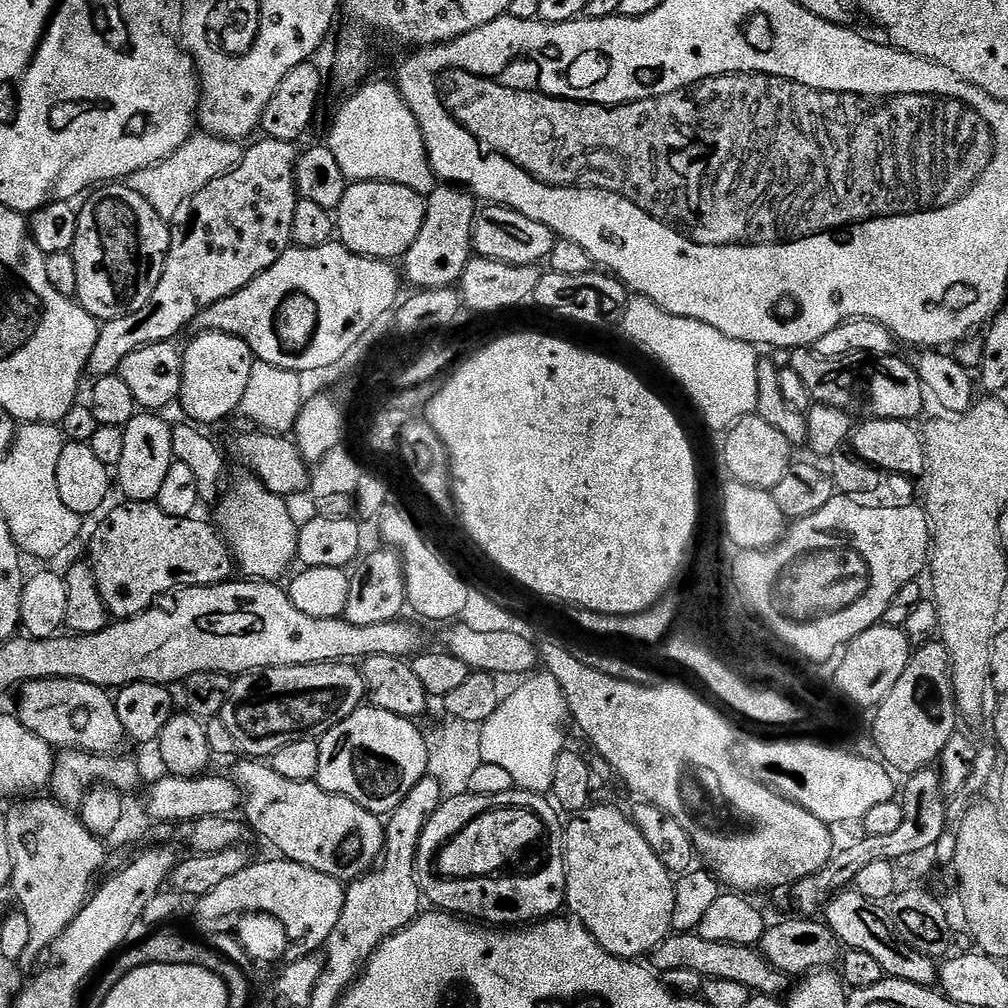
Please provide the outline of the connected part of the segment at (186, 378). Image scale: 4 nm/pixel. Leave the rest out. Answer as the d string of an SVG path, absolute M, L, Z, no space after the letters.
M200 332L188 344L188 349L185 347L182 352L184 358L184 365L182 366L182 390L180 391L180 398L178 401L179 407L184 407L184 412L189 421L195 422L200 426L208 426L204 424L216 424L219 420L224 420L233 411L234 413L239 409L242 402L242 394L246 394L246 385L250 383L250 370L254 363L254 357L250 346L246 346L246 342L242 338L238 338L234 334L226 334L225 332Z

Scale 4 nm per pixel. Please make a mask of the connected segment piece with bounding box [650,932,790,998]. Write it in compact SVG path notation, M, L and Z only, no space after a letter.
M677 932L669 936L650 953L651 967L663 974L670 970L694 970L694 974L710 978L727 978L729 982L742 982L748 991L762 996L783 997L790 988L790 977L779 972L755 947L730 942L706 942L696 932Z

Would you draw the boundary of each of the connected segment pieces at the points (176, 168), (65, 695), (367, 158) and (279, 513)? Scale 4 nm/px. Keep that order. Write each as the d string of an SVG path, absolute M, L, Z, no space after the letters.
M193 134L170 158L160 164L150 166L146 170L138 170L127 177L126 183L130 190L142 194L150 206L166 221L174 222L178 218L178 210L199 194L206 190L206 186L213 184L218 178L230 174L242 162L246 148L243 143L234 140L223 140L217 136L207 134Z
M30 680L19 689L20 701L14 709L22 726L48 743L56 750L71 750L73 752L95 752L97 754L116 754L126 744L126 733L122 730L122 722L118 722L116 701L105 689L94 686L85 680Z
M374 80L355 89L337 110L328 128L326 146L338 158L338 166L342 166L342 174L349 182L380 180L383 184L406 186L427 198L438 187L438 177L430 166L418 118L414 118L395 83Z
M259 482L251 483L234 489L228 504L215 510L212 522L226 540L239 571L241 568L245 577L261 582L280 582L284 575L289 575L288 567L298 560L298 520L292 517L285 497L275 496Z

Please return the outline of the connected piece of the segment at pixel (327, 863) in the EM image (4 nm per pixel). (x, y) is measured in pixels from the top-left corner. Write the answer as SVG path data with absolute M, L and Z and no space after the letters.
M240 758L230 776L242 793L247 827L251 831L253 828L270 847L277 848L283 859L310 866L310 870L330 874L341 882L357 880L379 861L384 851L385 821L358 806L358 802L322 790L311 780L290 782L290 778L282 778L282 774L256 758Z

